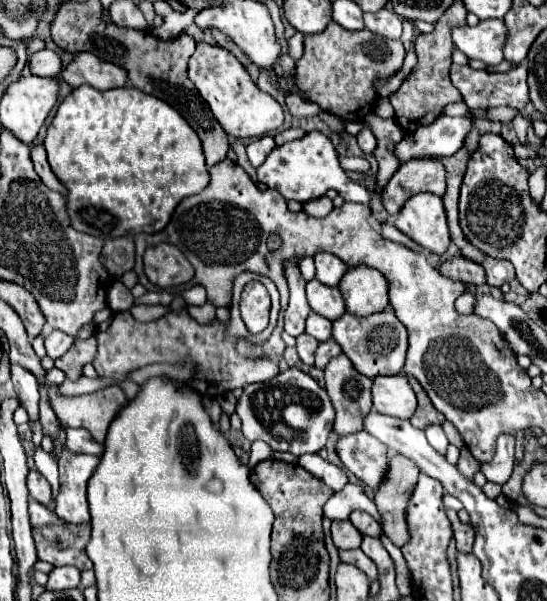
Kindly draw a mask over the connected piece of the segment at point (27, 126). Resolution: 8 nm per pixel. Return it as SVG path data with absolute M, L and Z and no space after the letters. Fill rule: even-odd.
M25 75L21 77L17 83L11 83L1 99L1 123L7 131L13 131L13 135L17 135L17 139L21 139L23 143L31 145L33 139L37 137L39 129L43 127L49 111L53 109L55 101L57 101L57 81L55 79L43 79L43 77L35 77L35 75Z

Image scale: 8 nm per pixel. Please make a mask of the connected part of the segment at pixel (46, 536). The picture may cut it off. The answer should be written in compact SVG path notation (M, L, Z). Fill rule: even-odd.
M37 501L29 503L29 515L31 515L33 539L35 539L35 545L37 545L37 557L39 559L43 559L43 561L47 561L47 563L51 563L55 567L73 565L79 571L93 569L91 559L85 553L85 547L87 547L89 537L91 537L91 525L71 525L71 523L65 523L55 513L51 513L45 505L41 505Z

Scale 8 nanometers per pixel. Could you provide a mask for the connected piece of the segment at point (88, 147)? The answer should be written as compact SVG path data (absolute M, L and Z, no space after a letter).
M91 85L73 89L59 105L43 145L53 173L67 187L67 213L73 229L103 241L133 233L163 231L179 201L199 193L209 183L197 133L165 101L131 85L109 91L99 91Z

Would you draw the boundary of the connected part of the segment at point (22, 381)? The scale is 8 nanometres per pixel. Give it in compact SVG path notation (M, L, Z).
M11 365L11 381L17 391L19 403L27 409L29 413L29 423L39 421L39 385L37 379L23 367Z

